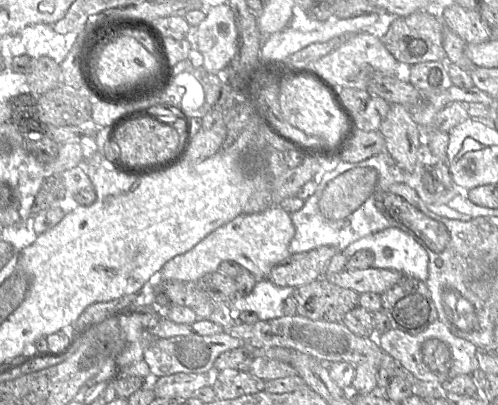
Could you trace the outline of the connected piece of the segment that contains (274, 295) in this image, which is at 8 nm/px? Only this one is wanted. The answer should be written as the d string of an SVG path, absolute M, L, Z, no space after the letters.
M268 279L258 280L252 292L246 296L235 297L229 306L236 314L252 311L259 320L268 321L284 316L283 302L293 297L295 288L280 287Z

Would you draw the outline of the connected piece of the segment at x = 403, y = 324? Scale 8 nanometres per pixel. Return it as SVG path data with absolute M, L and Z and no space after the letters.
M403 277L380 298L392 329L417 335L438 320L427 285L420 280Z

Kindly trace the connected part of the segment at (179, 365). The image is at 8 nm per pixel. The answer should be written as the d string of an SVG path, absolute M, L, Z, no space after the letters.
M226 332L214 335L179 335L167 338L153 338L144 349L144 360L149 365L153 378L176 373L208 373L214 367L216 358L244 343Z

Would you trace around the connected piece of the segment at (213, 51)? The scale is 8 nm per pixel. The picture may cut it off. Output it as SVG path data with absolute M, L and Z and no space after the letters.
M227 4L212 7L206 11L205 19L197 26L197 49L202 56L202 67L209 73L229 72L229 65L237 50L238 32L232 10Z

